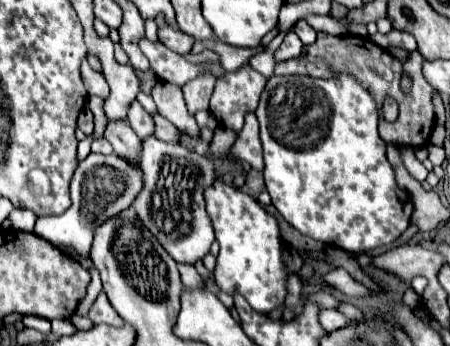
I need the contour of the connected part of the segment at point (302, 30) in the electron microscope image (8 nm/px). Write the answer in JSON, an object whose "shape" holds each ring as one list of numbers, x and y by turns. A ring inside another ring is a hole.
{"shape":[[299,20,297,24,295,24,295,34,301,38,301,42,303,44,313,44,315,42,315,38,317,38,317,32,305,22,305,20]]}

